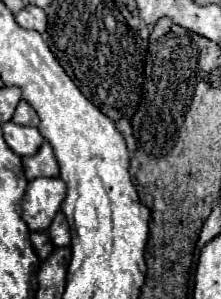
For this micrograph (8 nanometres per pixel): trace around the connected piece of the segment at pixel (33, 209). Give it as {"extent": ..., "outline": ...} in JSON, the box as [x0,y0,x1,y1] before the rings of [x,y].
{"extent":[22,177,64,231],"outline":[[[36,177],[28,181],[22,201],[22,219],[32,231],[46,231],[64,199],[64,181],[60,177]]]}

